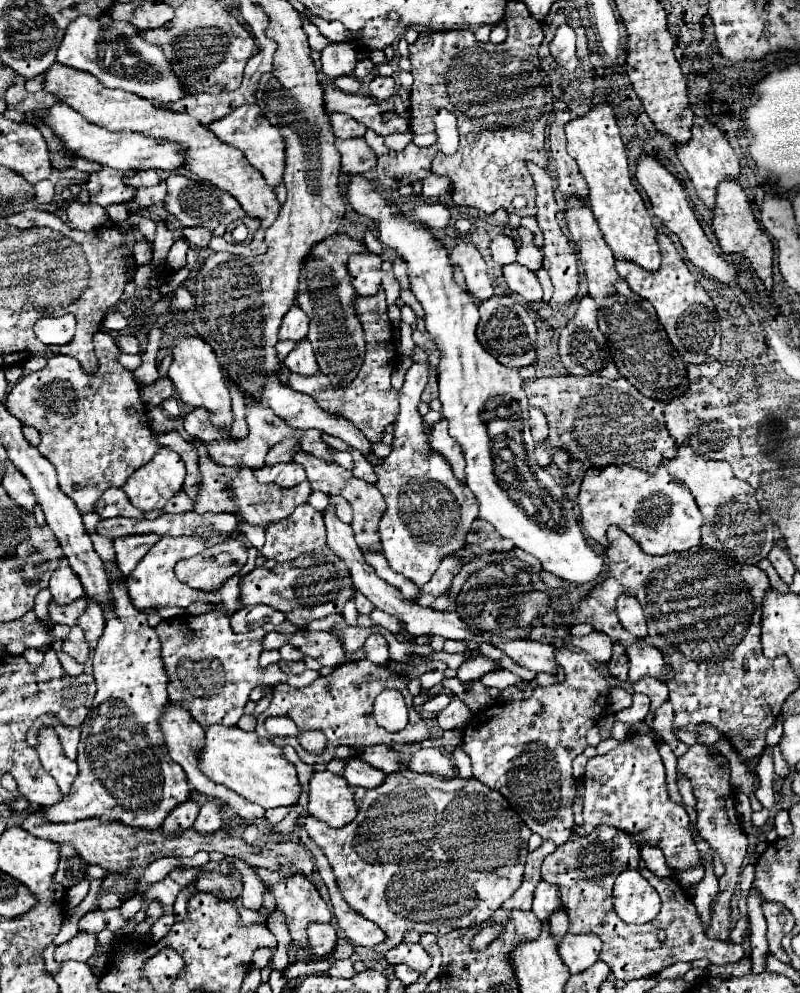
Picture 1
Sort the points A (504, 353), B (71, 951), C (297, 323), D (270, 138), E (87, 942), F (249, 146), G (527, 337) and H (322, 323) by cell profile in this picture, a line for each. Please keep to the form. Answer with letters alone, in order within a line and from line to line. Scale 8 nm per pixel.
A G
B E
C
D F
H

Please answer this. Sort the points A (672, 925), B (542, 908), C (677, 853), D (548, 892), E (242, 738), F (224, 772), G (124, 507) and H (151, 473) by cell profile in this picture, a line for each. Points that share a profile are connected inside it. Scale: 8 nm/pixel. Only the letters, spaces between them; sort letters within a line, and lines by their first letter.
A
B D
C
E F
G
H

